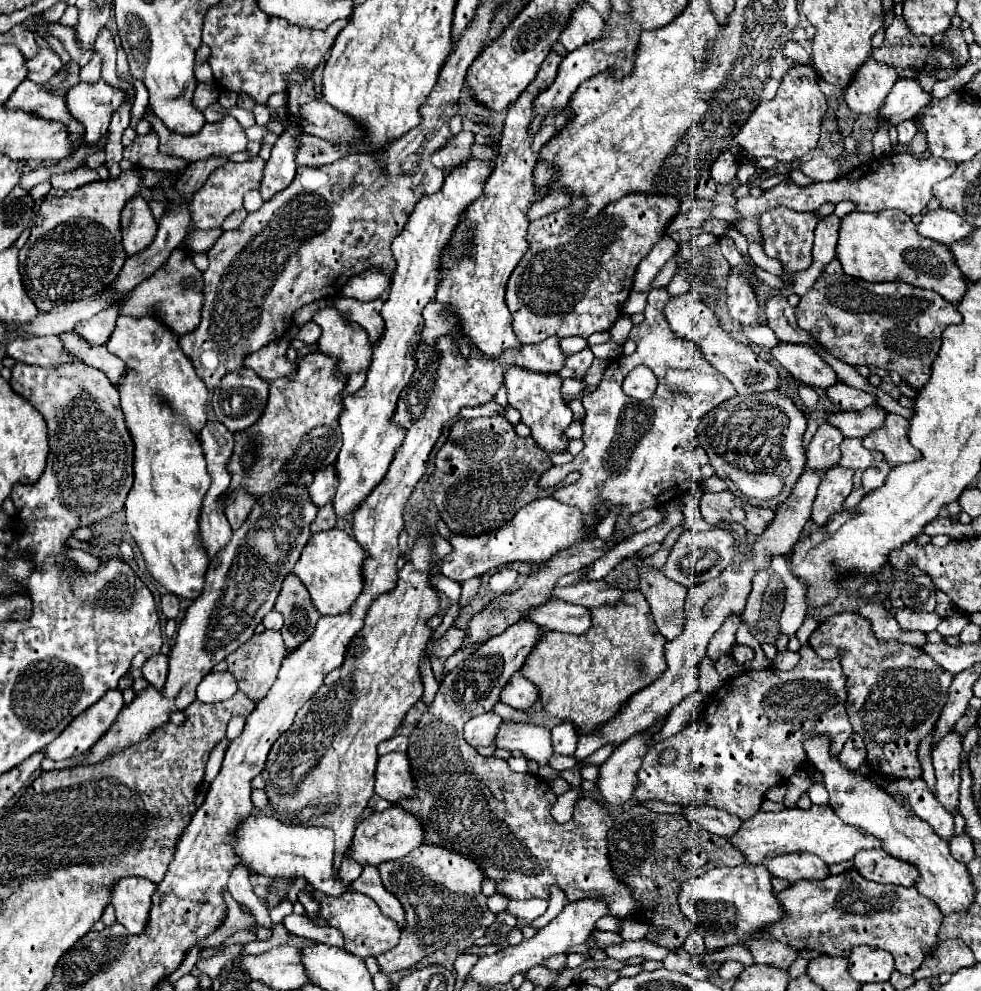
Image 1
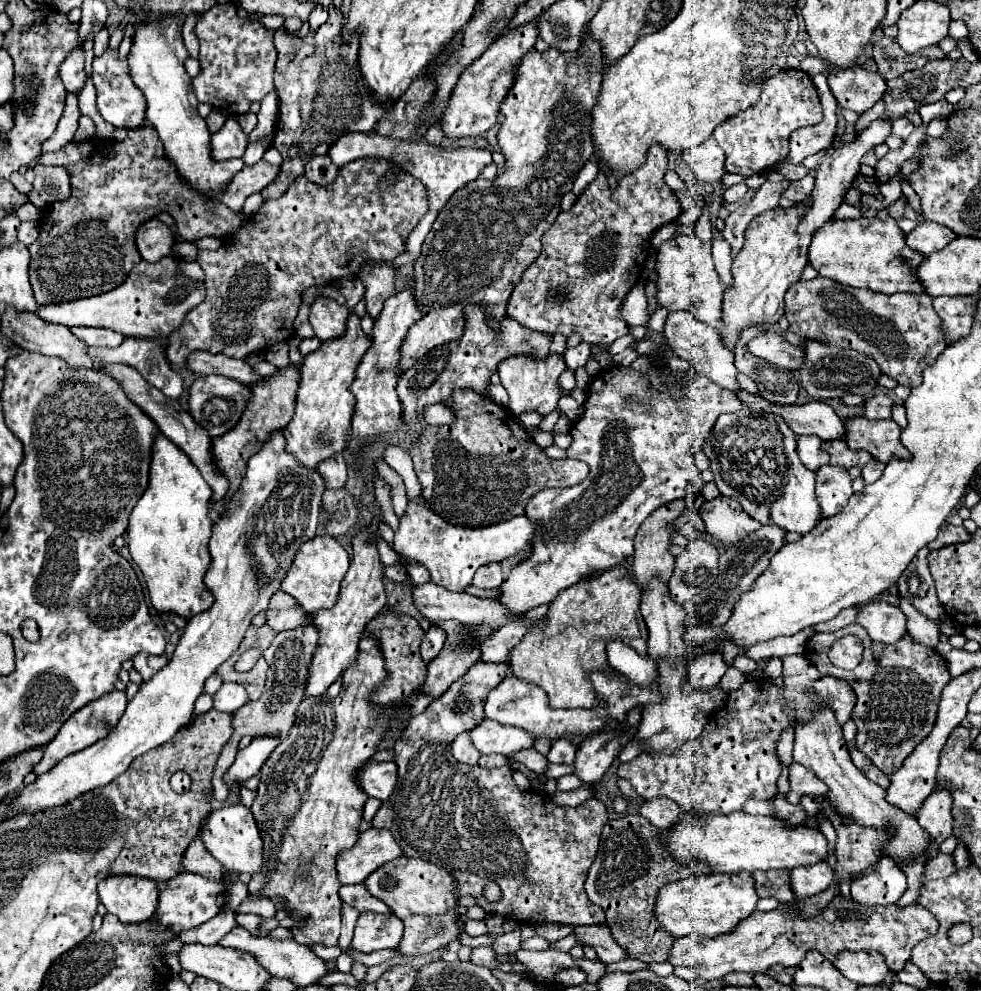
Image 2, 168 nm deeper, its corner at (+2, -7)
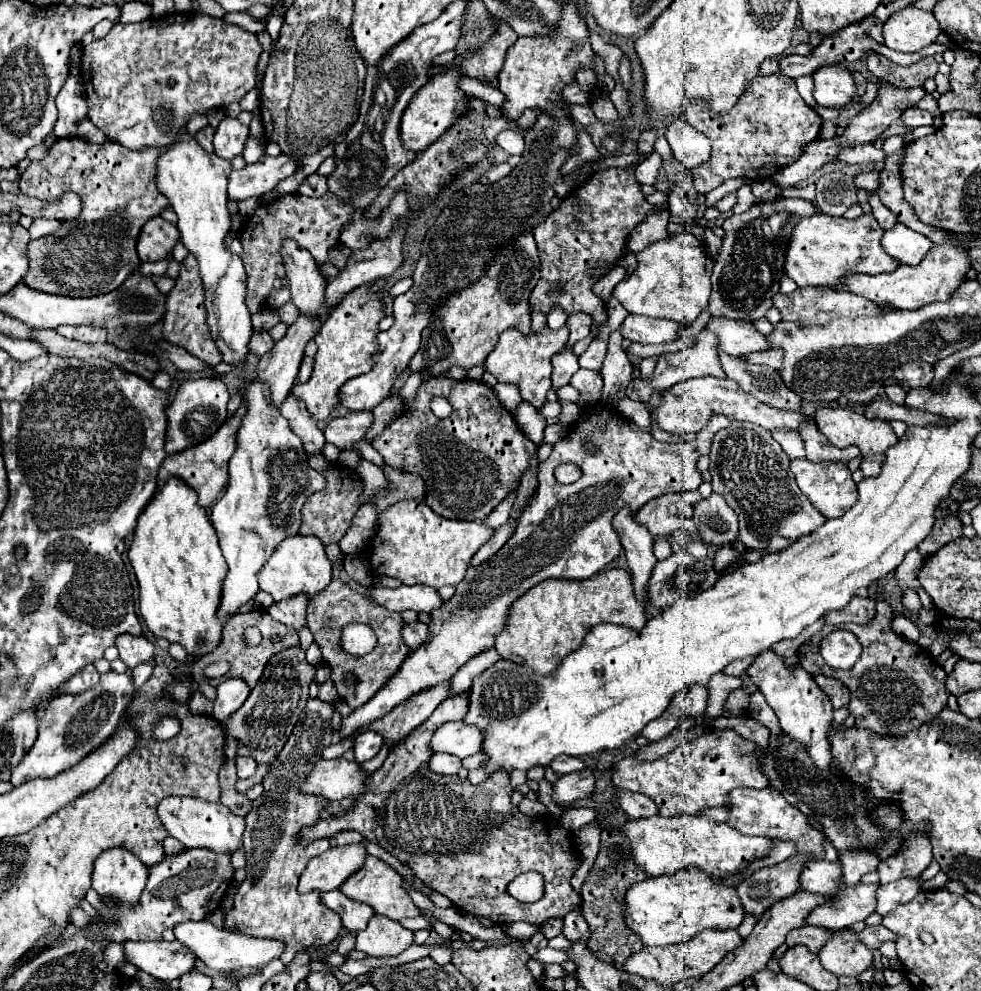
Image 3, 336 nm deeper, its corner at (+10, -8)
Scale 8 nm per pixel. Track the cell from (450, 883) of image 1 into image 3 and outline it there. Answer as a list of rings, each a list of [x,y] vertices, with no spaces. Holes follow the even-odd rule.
[[[368,855],[364,865],[342,883],[340,891],[352,901],[360,901],[360,903],[370,905],[376,915],[384,915],[394,921],[420,915],[420,909],[414,905],[414,901],[410,899],[410,895],[402,887],[402,877],[390,865],[386,865],[384,861],[380,861],[378,857],[372,857],[372,855]]]

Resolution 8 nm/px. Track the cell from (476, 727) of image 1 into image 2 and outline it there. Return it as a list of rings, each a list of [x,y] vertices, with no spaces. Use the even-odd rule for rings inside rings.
[[[462,732],[460,736],[456,736],[454,744],[452,744],[452,754],[458,762],[464,762],[464,764],[476,764],[478,758],[482,756],[478,752],[478,748],[474,748],[472,740],[470,740],[470,732]]]

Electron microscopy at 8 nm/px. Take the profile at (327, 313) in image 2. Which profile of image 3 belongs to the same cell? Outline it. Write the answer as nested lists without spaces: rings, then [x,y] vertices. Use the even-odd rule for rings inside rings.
[[[292,239],[284,241],[280,253],[284,259],[286,279],[290,283],[288,287],[292,293],[292,303],[300,309],[300,313],[324,317],[326,315],[326,301],[324,301],[326,279],[320,275],[320,269],[314,257]]]

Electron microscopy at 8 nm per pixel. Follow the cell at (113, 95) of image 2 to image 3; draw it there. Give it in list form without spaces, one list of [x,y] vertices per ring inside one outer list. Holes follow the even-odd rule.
[[[192,11],[150,19],[140,23],[116,23],[102,39],[96,39],[92,31],[86,31],[82,37],[84,53],[80,61],[80,79],[86,91],[88,119],[104,131],[108,139],[134,151],[142,147],[168,147],[176,141],[176,133],[186,129],[192,115],[240,101],[256,87],[256,65],[262,55],[262,45],[254,33],[238,25],[224,23],[222,19]],[[160,109],[168,111],[172,125],[170,131],[160,131],[158,127],[156,113]]]

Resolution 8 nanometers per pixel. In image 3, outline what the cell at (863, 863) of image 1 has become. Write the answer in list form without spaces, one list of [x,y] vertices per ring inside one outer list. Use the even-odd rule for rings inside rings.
[[[852,885],[842,889],[838,897],[814,907],[804,925],[824,927],[824,929],[844,929],[858,921],[864,921],[870,913],[874,913],[874,893],[878,885]]]

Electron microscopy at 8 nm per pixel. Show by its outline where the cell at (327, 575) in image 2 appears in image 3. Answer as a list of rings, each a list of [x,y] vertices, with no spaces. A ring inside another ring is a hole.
[[[312,535],[286,537],[274,549],[274,553],[264,563],[264,567],[258,571],[260,589],[270,593],[274,601],[290,597],[294,593],[310,593],[314,597],[316,593],[326,589],[330,581],[332,581],[332,565],[324,553],[324,545],[318,541],[318,537]]]

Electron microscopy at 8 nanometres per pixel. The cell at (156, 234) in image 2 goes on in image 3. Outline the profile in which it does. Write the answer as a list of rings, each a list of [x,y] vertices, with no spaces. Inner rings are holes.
[[[162,217],[150,219],[138,237],[140,261],[162,261],[178,243],[178,227],[164,221]]]

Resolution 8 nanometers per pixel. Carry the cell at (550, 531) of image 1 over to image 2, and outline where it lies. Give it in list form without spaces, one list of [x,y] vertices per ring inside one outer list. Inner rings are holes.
[[[408,502],[406,516],[400,520],[400,528],[394,534],[394,548],[398,554],[424,564],[434,584],[444,586],[450,592],[462,592],[472,582],[474,572],[480,566],[502,562],[510,556],[526,552],[526,548],[534,544],[538,528],[540,524],[526,514],[486,528],[458,528],[436,516],[426,506]]]

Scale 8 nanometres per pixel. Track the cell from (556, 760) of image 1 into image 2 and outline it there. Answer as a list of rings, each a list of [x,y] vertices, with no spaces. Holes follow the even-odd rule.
[[[530,748],[528,752],[520,752],[518,756],[514,756],[514,760],[522,762],[526,768],[530,768],[536,774],[546,774],[546,770],[548,770],[548,758],[542,756],[540,752],[536,752],[534,748]]]

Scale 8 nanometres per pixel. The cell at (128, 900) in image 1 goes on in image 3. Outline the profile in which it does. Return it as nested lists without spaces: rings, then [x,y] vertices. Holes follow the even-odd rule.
[[[114,847],[96,859],[94,873],[92,873],[92,887],[104,899],[114,899],[120,905],[136,905],[140,899],[140,893],[146,885],[146,879],[148,879],[148,867],[128,849]]]

